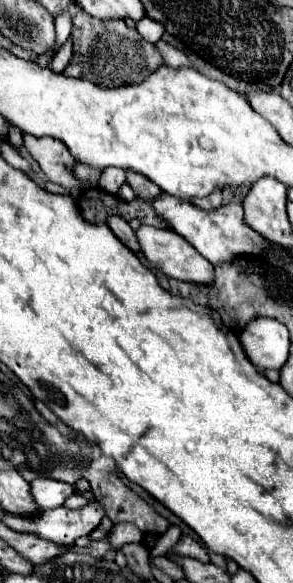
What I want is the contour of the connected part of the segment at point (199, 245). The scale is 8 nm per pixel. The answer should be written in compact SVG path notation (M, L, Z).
M165 192L147 202L173 232L179 232L211 264L219 264L221 260L233 260L233 256L239 256L241 252L261 252L261 244L269 244L261 234L257 234L243 222L243 206L237 194L231 196L227 204L215 210L201 210L187 200L177 200Z

